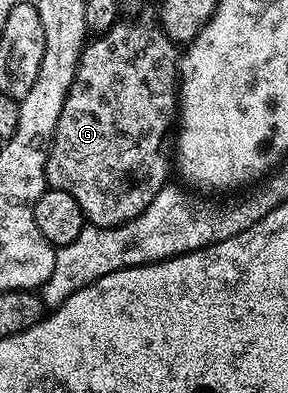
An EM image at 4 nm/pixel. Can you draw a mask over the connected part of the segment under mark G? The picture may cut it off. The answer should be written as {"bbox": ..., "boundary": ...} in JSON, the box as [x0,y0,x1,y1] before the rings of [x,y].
{"bbox":[47,23,177,229],"boundary":[[[117,23],[108,33],[98,34],[84,45],[71,90],[65,99],[65,107],[61,107],[61,119],[57,119],[57,127],[51,137],[51,148],[47,150],[48,186],[61,191],[69,191],[69,195],[73,195],[73,199],[77,199],[84,218],[92,226],[100,229],[112,229],[114,225],[124,225],[127,221],[132,221],[137,215],[141,215],[141,211],[145,211],[145,207],[149,207],[149,203],[153,203],[155,196],[162,191],[164,185],[168,184],[169,157],[168,154],[167,157],[163,154],[163,140],[167,137],[167,117],[174,118],[177,113],[176,46],[164,35],[162,28],[142,29],[139,25],[123,24]]]}

